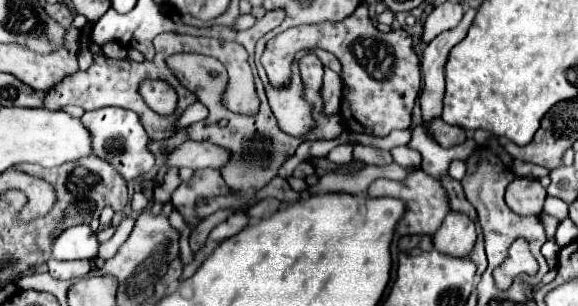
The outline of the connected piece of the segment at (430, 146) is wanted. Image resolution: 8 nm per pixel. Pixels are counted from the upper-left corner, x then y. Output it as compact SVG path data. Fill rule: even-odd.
M417 127L411 141L409 141L409 147L419 151L421 157L423 157L423 171L435 179L439 179L443 173L447 173L447 167L453 159L465 159L469 151L473 151L477 145L473 139L467 139L465 143L461 143L459 147L453 147L453 149L443 149L439 147L427 133L423 127Z

